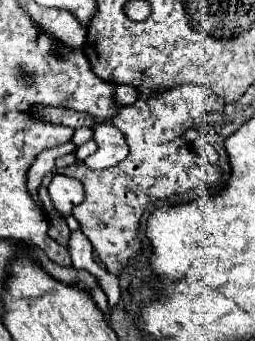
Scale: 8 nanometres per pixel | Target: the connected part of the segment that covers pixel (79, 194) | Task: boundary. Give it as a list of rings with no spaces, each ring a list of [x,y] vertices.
[[[56,173],[48,185],[48,191],[54,207],[60,211],[62,217],[68,217],[72,209],[84,199],[84,185],[76,177]]]

